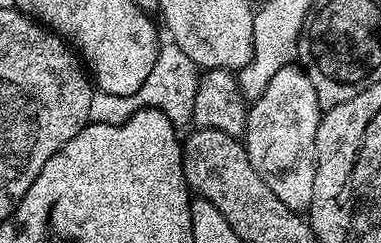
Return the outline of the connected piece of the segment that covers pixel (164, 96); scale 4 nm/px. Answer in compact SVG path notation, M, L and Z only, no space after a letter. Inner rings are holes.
M172 41L164 42L158 48L156 61L149 69L147 79L144 80L143 86L139 87L139 91L129 96L119 96L96 90L89 107L89 120L94 124L118 125L126 122L131 115L141 109L157 109L163 111L176 127L184 128L184 125L188 126L193 119L195 92L198 91L200 74L198 65L193 63L179 46Z

